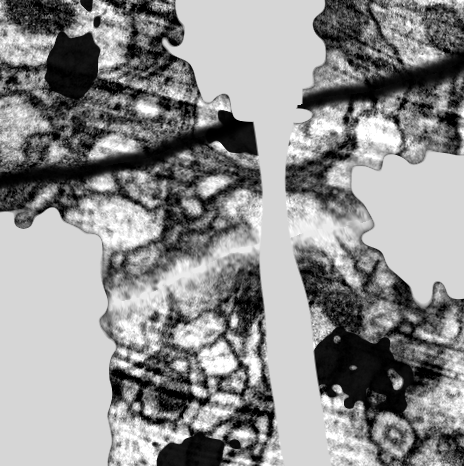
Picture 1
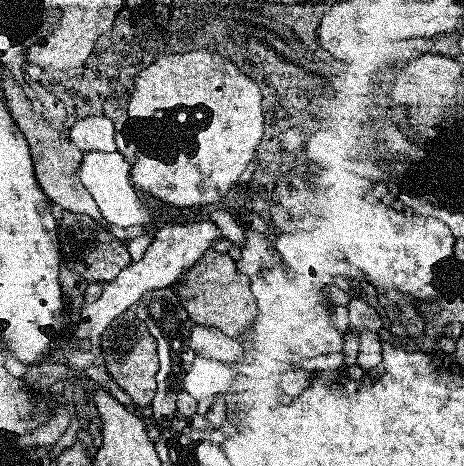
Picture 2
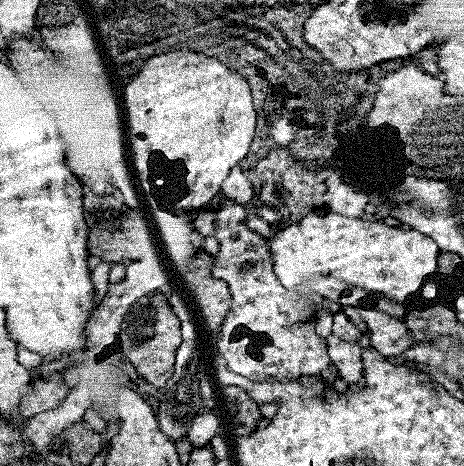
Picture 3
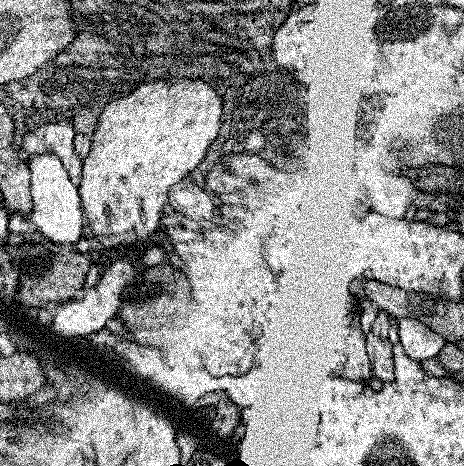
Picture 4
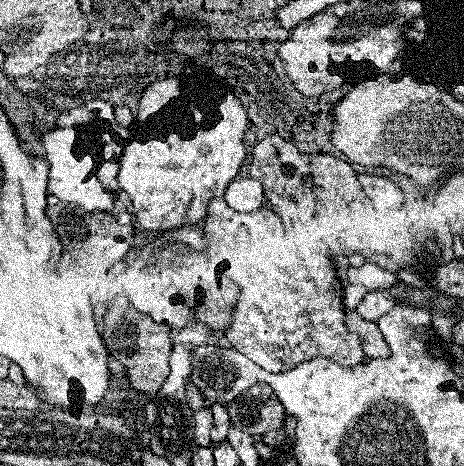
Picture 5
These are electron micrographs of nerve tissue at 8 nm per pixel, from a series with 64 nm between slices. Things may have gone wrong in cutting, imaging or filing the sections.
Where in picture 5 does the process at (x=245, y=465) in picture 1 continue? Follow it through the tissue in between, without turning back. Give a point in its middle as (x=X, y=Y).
(x=203, y=462)

